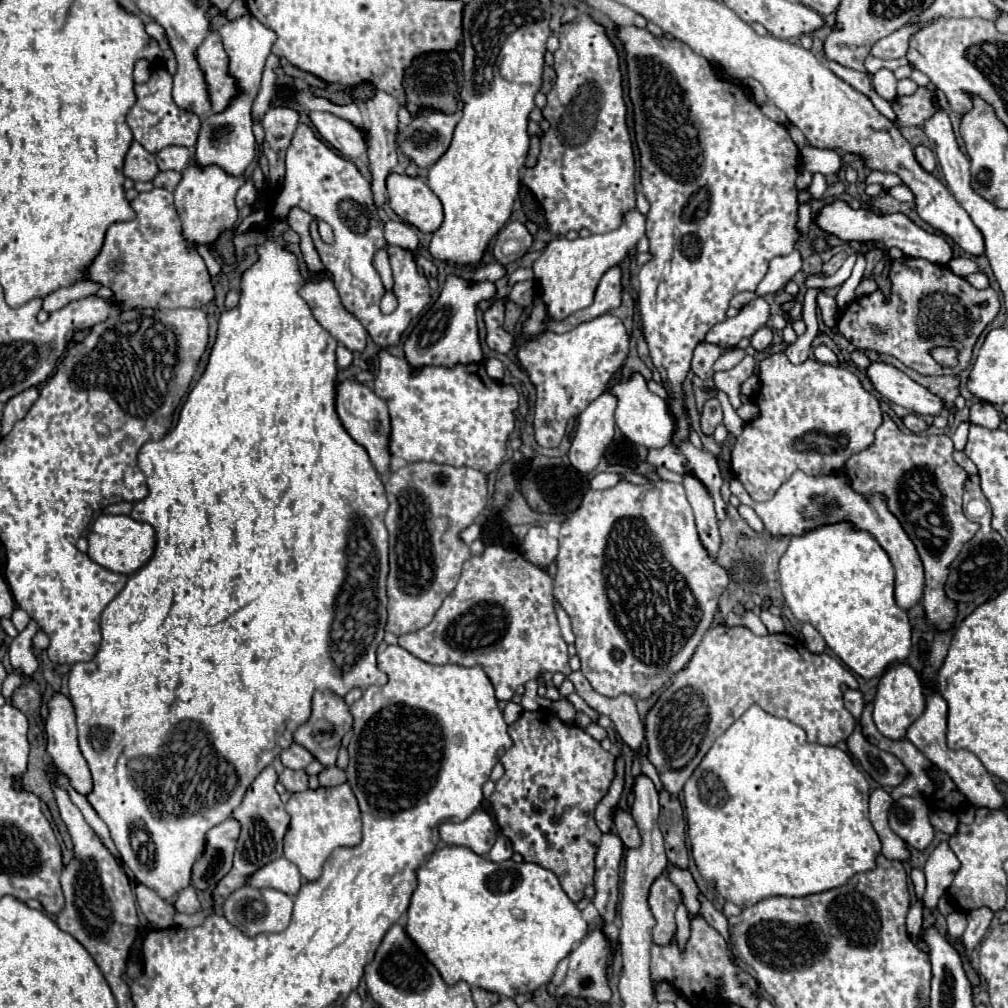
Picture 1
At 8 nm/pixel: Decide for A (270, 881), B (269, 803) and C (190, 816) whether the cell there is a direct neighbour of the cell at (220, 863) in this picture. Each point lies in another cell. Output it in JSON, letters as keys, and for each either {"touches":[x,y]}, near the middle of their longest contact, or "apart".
{"A":"apart","B":{"touches":[233,853]},"C":{"touches":[203,847]}}

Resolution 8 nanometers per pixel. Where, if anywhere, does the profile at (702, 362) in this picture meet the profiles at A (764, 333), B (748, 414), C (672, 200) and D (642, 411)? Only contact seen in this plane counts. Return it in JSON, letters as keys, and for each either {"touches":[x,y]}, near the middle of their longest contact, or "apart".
{"A":"apart","B":"apart","C":{"touches":[693,351]},"D":"apart"}

